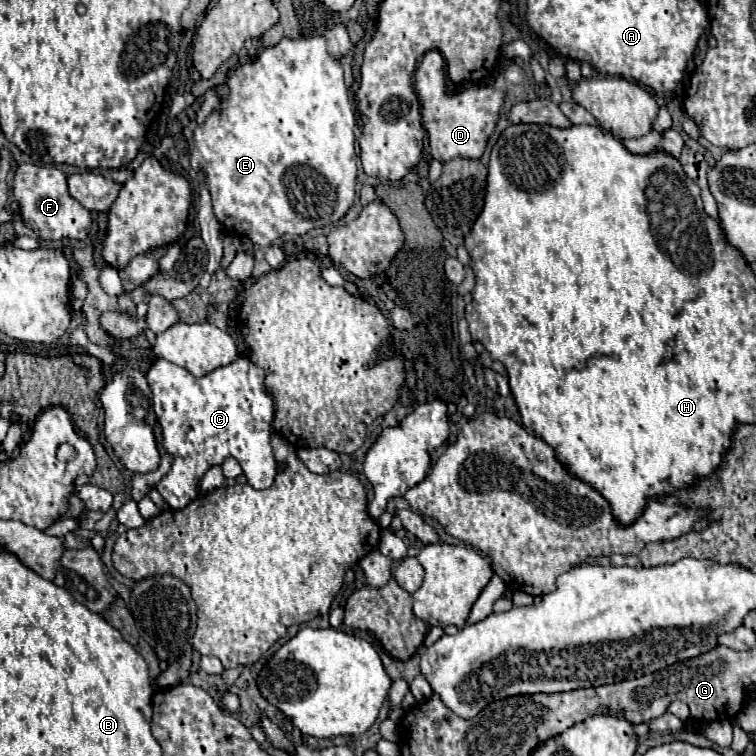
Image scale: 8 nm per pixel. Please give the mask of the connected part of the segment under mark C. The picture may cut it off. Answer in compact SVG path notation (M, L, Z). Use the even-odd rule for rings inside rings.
M238 357L234 363L218 367L204 377L194 377L184 367L178 367L164 359L156 359L150 365L148 383L154 393L156 421L162 427L164 449L172 457L170 471L154 487L172 509L184 509L184 505L188 505L196 497L196 487L204 477L204 473L214 465L222 465L226 457L234 457L240 463L248 483L254 489L268 489L274 483L274 477L278 473L278 463L274 459L270 445L274 401L266 391L264 377L266 377L264 369L252 365L248 357Z

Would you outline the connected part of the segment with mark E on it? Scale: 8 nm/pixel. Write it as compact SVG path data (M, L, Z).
M324 35L316 37L298 37L298 39L282 39L274 47L264 47L258 55L256 61L240 65L228 79L228 95L216 105L212 111L212 117L204 121L204 125L196 125L194 129L194 149L190 155L192 169L200 173L204 169L204 177L208 177L208 191L212 197L212 209L216 219L226 227L228 235L238 235L238 237L248 237L256 245L270 245L270 241L278 239L280 235L304 235L310 229L330 225L346 215L350 205L354 203L354 185L356 185L356 153L354 153L354 113L352 105L348 99L348 89L344 85L342 77L342 67L336 59L332 59L326 53L326 41Z

